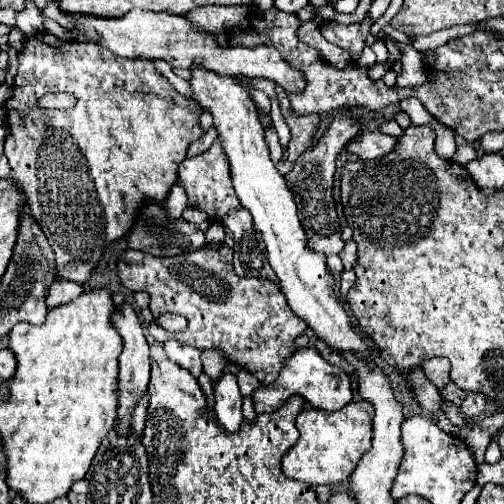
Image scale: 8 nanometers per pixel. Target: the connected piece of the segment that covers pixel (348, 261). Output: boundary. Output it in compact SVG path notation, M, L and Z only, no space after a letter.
M350 240L350 242L346 242L346 246L344 246L344 250L340 252L340 258L342 258L342 262L344 262L344 268L346 270L352 270L354 268L354 264L356 264L356 258L358 258L358 246L356 246L356 242L354 240Z

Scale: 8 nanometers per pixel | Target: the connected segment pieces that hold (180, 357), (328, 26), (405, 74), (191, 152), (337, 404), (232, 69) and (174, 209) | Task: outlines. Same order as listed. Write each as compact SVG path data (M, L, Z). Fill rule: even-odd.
M168 340L164 344L164 350L166 350L166 354L168 354L170 360L178 362L192 376L198 378L202 374L202 360L200 360L200 352L196 348L190 348L186 344L178 344L176 340Z
M366 18L360 24L350 24L350 26L326 20L326 22L322 22L320 32L328 42L332 42L332 44L344 48L346 52L350 52L352 60L358 60L360 54L362 54L362 48L364 48L366 34L370 32L370 26L372 26L370 18Z
M398 44L402 50L402 72L396 78L398 86L410 86L410 84L424 84L426 82L426 70L422 64L422 54L414 50L408 44Z
M210 128L210 130L200 138L200 140L196 140L196 142L190 144L190 148L188 148L188 156L198 156L198 154L206 152L206 150L212 146L212 142L214 142L216 136L218 136L216 128Z
M300 348L284 362L284 368L282 368L280 376L274 380L274 384L260 386L258 390L252 392L254 410L256 410L256 414L274 412L288 400L288 396L302 396L310 406L314 406L318 410L338 410L338 408L346 406L352 400L350 378L340 368L328 364L318 354L318 350L312 350L312 348L304 350L304 348Z
M134 8L122 18L94 18L94 16L74 16L78 20L78 32L92 38L96 44L112 50L122 58L146 58L146 60L166 60L176 68L202 66L210 72L224 76L246 76L246 78L268 78L282 86L286 92L304 92L306 78L298 68L292 68L274 46L258 44L254 48L246 46L218 46L216 36L208 30L198 28L184 16L166 12L148 12Z
M174 184L174 188L170 190L170 196L166 200L166 212L170 220L176 220L182 216L182 212L186 210L186 192L184 188L178 184Z

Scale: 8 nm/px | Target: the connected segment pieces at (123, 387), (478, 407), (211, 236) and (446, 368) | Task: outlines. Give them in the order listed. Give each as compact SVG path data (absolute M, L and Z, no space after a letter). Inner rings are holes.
M124 302L122 306L116 308L116 312L112 314L112 326L122 336L122 354L118 356L118 362L120 362L120 376L118 376L118 402L120 402L118 418L120 418L120 426L118 426L118 436L126 436L128 428L130 428L130 412L134 410L136 402L142 398L142 394L148 388L150 348L148 348L148 342L144 338L144 328L142 328L134 308L128 302Z
M468 394L462 404L460 404L460 412L466 418L478 418L486 408L486 398L484 394Z
M214 221L214 224L206 230L207 243L224 243L225 237L225 228L222 228L219 221Z
M430 358L426 362L420 364L420 368L424 370L426 378L438 388L446 388L446 384L450 382L450 362L446 358Z

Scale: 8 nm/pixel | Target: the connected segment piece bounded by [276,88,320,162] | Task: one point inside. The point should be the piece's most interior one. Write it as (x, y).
(301, 127)

